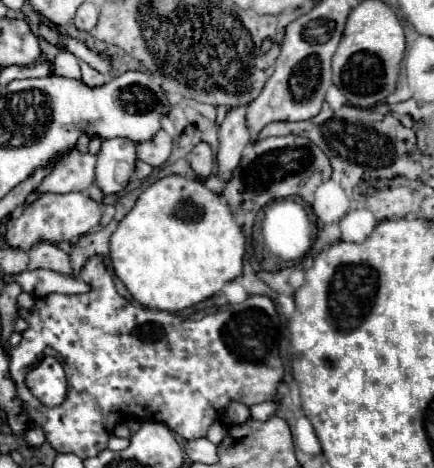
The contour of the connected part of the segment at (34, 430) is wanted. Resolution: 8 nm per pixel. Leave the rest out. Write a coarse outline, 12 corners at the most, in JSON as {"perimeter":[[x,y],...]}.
{"perimeter":[[31,426],[25,434],[29,446],[45,442],[41,426]]}

